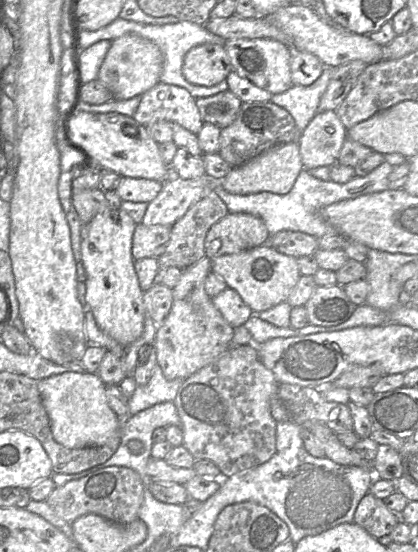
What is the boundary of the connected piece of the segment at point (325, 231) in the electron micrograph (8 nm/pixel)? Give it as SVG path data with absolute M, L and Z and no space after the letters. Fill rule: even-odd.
M385 161L367 176L356 176L345 184L335 183L332 180L319 180L313 177L307 169L303 169L298 175L291 191L285 195L271 192L234 195L227 192L221 182L215 183L214 192L223 200L229 213L246 213L261 218L267 227L269 236L273 236L280 231L291 231L305 233L319 239L326 235L339 235L322 218L321 210L323 208L340 201L388 190L388 177L393 168L390 163Z

